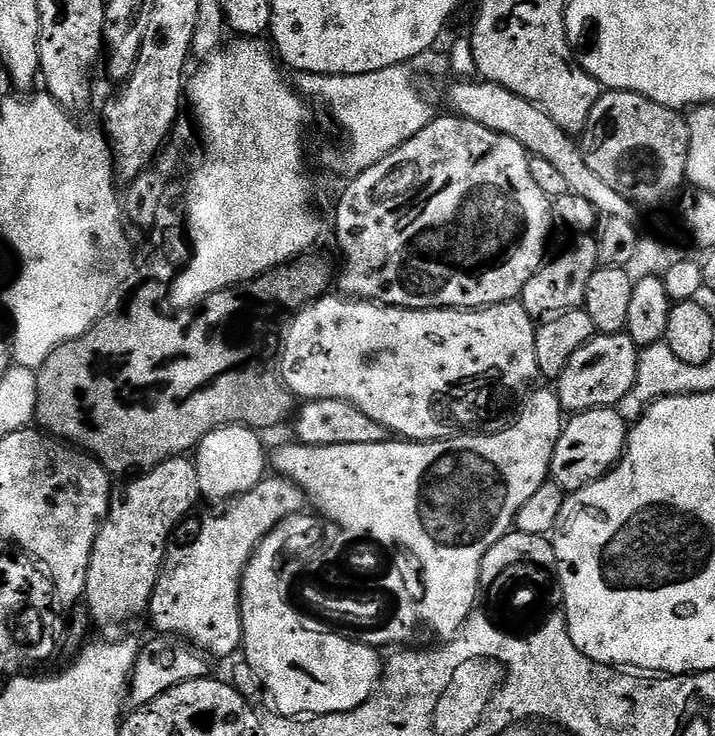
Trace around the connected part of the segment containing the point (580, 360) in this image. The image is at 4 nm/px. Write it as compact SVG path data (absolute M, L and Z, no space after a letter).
M624 332L593 336L582 350L574 353L566 370L562 370L559 380L555 381L554 391L561 409L575 414L595 408L616 408L634 384L639 357L640 349Z

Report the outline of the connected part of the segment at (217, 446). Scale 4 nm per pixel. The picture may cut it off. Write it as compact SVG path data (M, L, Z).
M228 424L225 428L216 428L195 449L194 463L196 477L200 483L201 497L206 501L220 500L227 502L254 490L258 482L265 479L266 452L260 441L261 433L254 428L246 428L243 424Z

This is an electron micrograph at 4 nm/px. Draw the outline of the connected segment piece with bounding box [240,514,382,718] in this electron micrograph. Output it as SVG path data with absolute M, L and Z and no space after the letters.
M308 515L288 516L282 522L278 522L278 526L274 526L274 530L268 533L263 542L252 551L252 557L248 560L244 573L240 575L240 617L244 631L243 659L254 673L255 679L257 676L264 683L264 688L272 699L271 707L279 715L293 718L325 716L354 710L371 698L382 675L381 653L373 648L371 643L349 640L347 636L339 636L337 632L317 630L309 626L288 595L288 583L292 581L292 572L284 569L284 564L299 566L317 559L324 552L324 539L329 534L329 529L322 523L319 515Z

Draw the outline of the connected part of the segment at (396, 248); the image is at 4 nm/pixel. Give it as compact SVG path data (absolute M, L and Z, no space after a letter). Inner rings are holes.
M437 115L430 126L422 130L422 134L414 134L410 142L386 154L382 162L370 166L370 170L351 177L345 183L348 185L336 204L336 244L340 247L338 284L340 280L339 291L345 297L371 300L395 308L488 308L492 304L515 301L526 282L544 265L549 255L548 239L552 236L552 227L557 227L558 217L554 211L553 197L546 195L530 174L530 153L506 134L486 130L486 126L478 126L478 122L470 122L462 116L447 115Z

